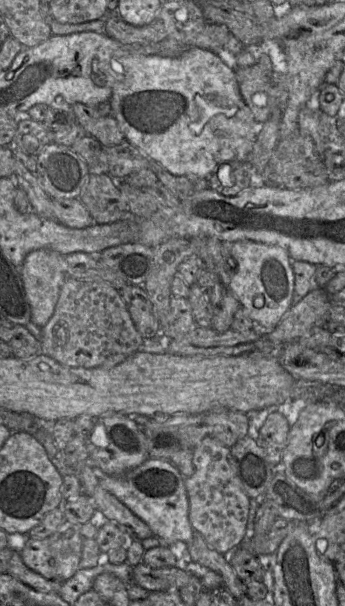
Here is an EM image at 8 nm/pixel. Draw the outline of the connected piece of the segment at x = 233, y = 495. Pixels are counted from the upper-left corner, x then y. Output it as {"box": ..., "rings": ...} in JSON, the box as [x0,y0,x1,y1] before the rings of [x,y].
{"box":[184,436,250,555],"rings":[[[207,436],[193,449],[194,473],[184,480],[189,500],[189,522],[219,554],[229,555],[245,540],[250,498],[241,487],[230,448]]]}

